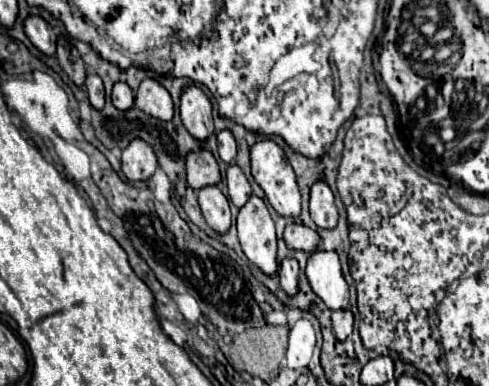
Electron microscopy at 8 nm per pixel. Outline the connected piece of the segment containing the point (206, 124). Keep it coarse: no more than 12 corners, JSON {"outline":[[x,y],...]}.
{"outline":[[197,86],[181,94],[187,132],[205,142],[213,132],[211,100]]}

